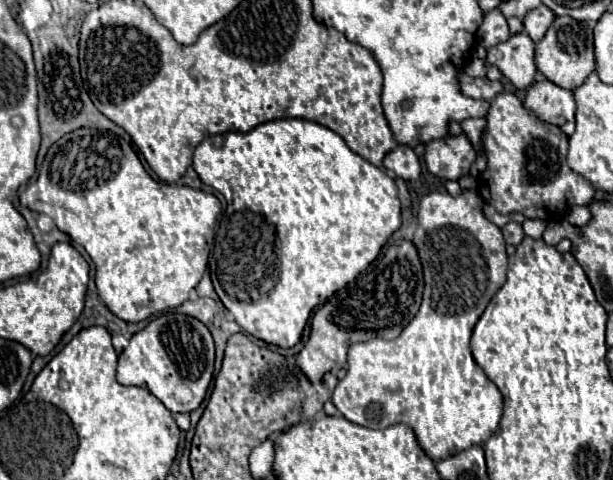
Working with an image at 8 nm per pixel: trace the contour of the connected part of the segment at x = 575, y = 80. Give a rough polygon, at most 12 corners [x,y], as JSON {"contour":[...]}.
{"contour":[[557,16],[539,72],[575,90],[595,70],[591,26]]}

